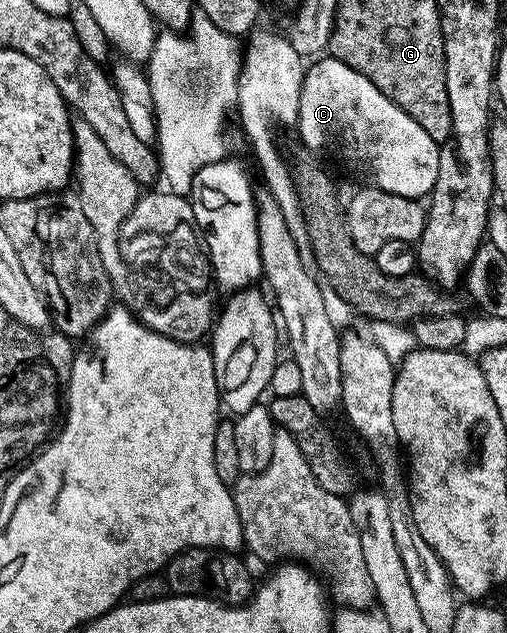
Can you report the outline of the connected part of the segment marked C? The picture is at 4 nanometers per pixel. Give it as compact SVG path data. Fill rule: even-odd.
M330 55L320 56L306 66L301 87L301 107L299 108L299 123L297 132L304 146L312 151L328 149L331 153L340 153L347 160L351 169L364 173L370 184L381 191L389 191L393 195L423 199L428 196L437 183L437 163L439 162L440 146L393 99L386 97L361 71L353 71L341 59Z

